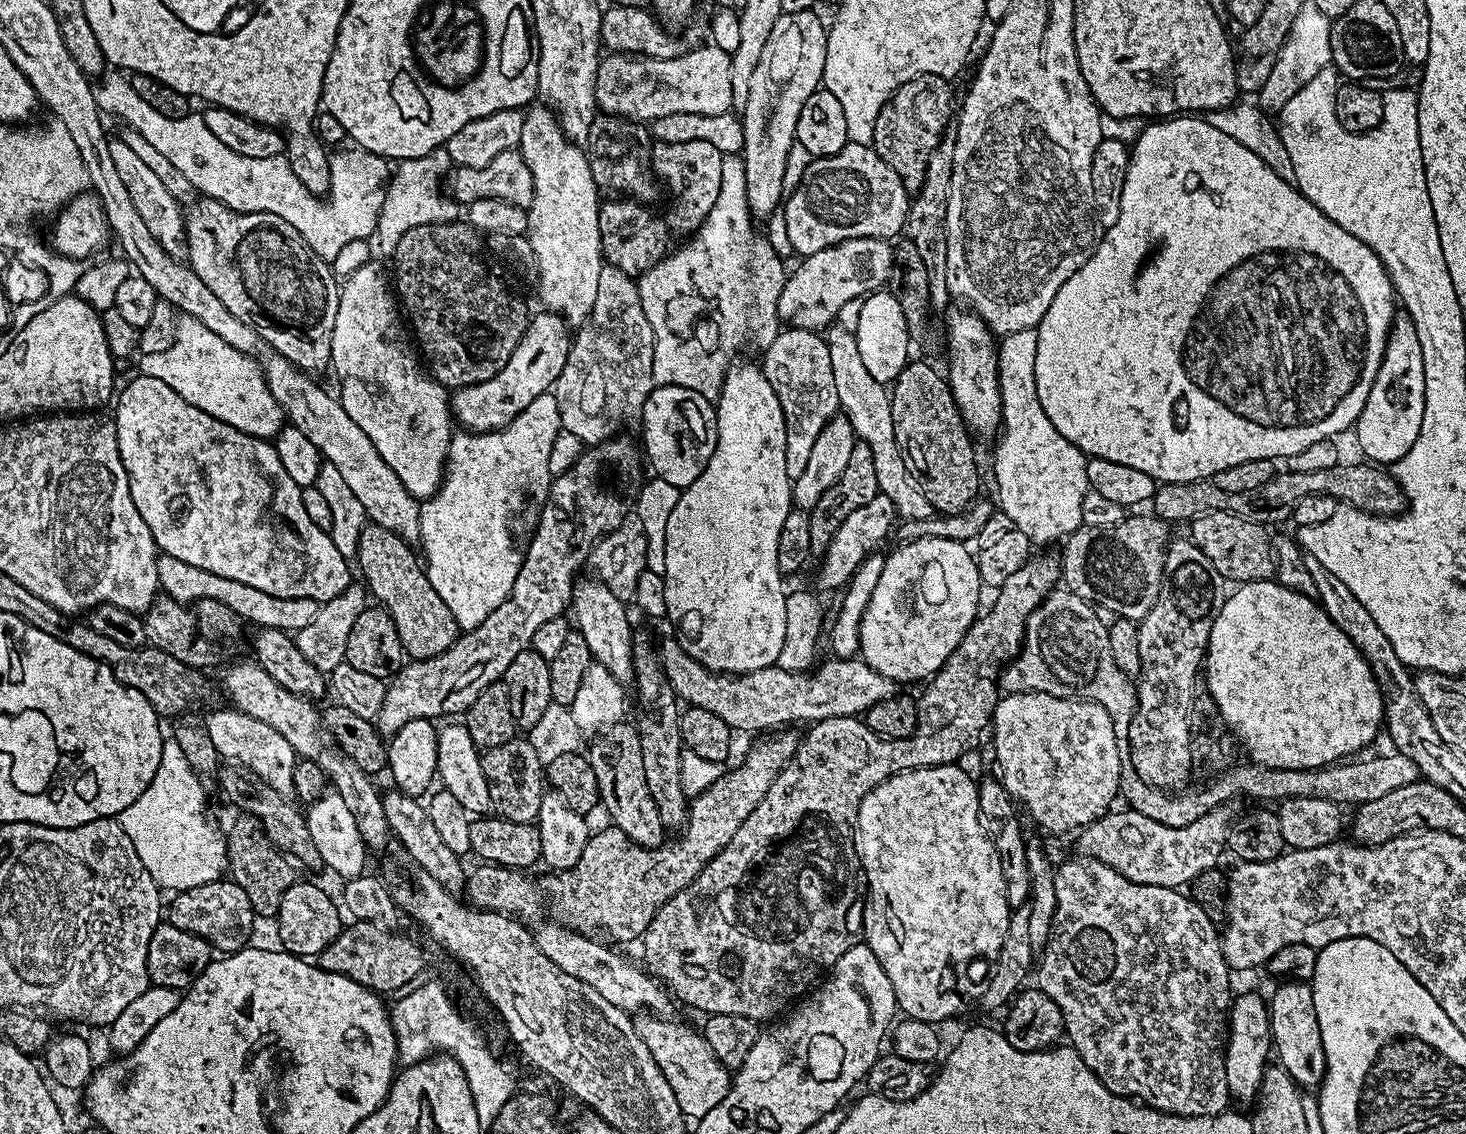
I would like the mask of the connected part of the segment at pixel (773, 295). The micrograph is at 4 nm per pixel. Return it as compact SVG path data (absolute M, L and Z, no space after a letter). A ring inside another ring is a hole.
M743 159L724 162L718 202L714 202L714 210L710 210L699 232L689 239L692 241L685 248L677 247L649 272L639 277L642 310L646 310L646 318L650 318L650 330L654 330L656 339L654 378L657 385L682 386L702 394L707 400L719 401L720 393L724 390L724 379L733 367L732 359L748 332L748 324L754 323L760 312L771 313L775 309L778 294L782 294L786 279L785 261L780 253L772 249L767 239L756 244L756 236L752 233L752 208L748 203L750 197L746 190Z

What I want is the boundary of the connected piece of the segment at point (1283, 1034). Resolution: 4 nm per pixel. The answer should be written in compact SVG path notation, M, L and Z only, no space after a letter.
M1285 979L1270 996L1272 1009L1272 1036L1274 1052L1280 1055L1279 1067L1283 1068L1297 1085L1319 1085L1324 1078L1324 1047L1318 1030L1318 1014L1314 1014L1314 994L1311 983Z

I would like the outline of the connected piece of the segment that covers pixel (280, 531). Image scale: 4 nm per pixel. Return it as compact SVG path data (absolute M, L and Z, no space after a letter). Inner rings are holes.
M174 402L174 422L182 422L182 432L166 432L166 446L164 446L164 460L127 460L124 468L132 468L132 475L128 477L128 485L130 486L130 498L134 498L134 506L138 506L138 514L142 514L142 522L146 522L146 526L150 530L152 540L155 542L157 549L163 555L170 558L178 558L178 562L186 562L186 566L198 566L198 570L210 570L210 574L222 574L222 578L234 578L236 582L246 582L246 586L255 586L258 590L266 590L266 594L274 594L278 598L310 598L311 600L319 600L321 602L332 600L335 596L342 594L348 589L349 584L353 583L354 576L348 573L350 568L349 561L342 558L342 554L338 554L338 546L334 546L331 535L323 532L314 521L310 518L310 514L306 514L306 506L304 505L304 494L300 487L290 478L290 474L286 474L286 466L282 466L280 456L276 452L275 443L269 442L262 436L251 436L242 430L238 430L238 426L230 426L230 422L224 422L221 417L207 409L200 408L200 404L196 404L196 408L190 408L190 402L182 402L176 404Z

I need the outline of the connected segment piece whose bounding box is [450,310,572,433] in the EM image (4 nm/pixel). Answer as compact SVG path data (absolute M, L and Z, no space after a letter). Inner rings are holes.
M540 310L529 319L526 334L506 366L486 382L459 388L451 397L450 410L463 429L474 433L503 430L538 396L551 391L571 361L572 330L556 312Z

